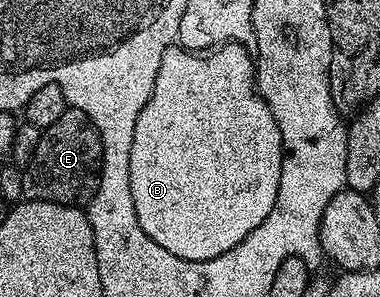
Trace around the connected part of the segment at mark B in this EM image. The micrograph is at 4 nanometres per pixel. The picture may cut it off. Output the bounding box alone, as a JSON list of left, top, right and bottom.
[128,43,282,261]

